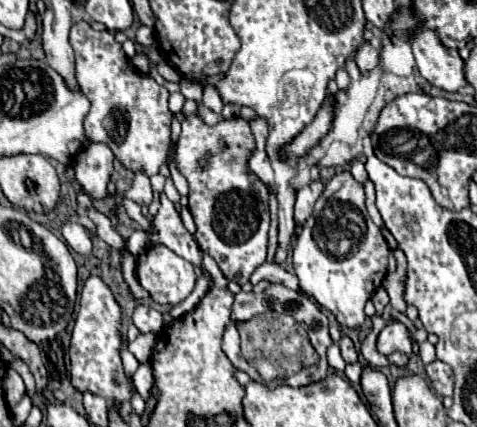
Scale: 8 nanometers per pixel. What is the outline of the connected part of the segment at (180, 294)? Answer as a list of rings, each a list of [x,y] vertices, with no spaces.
[[[150,246],[136,258],[136,276],[156,304],[178,304],[194,288],[194,266],[166,246]]]

